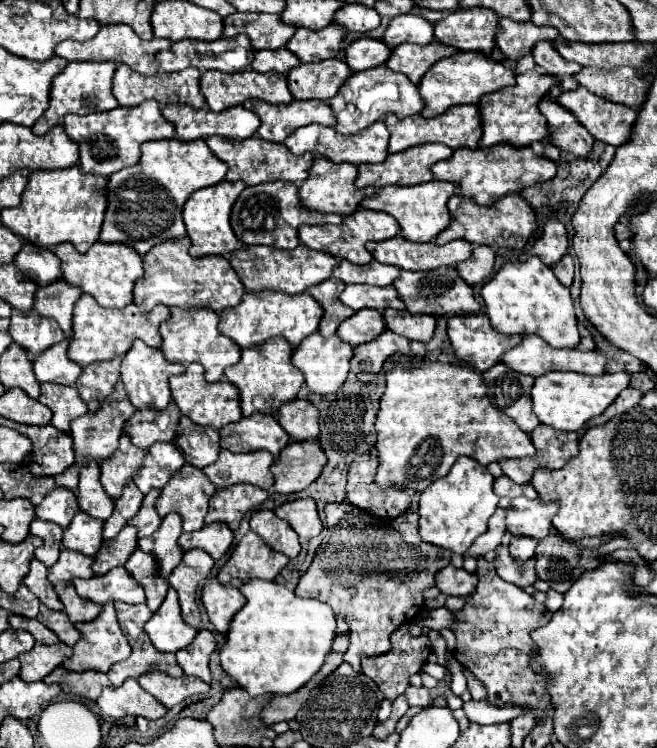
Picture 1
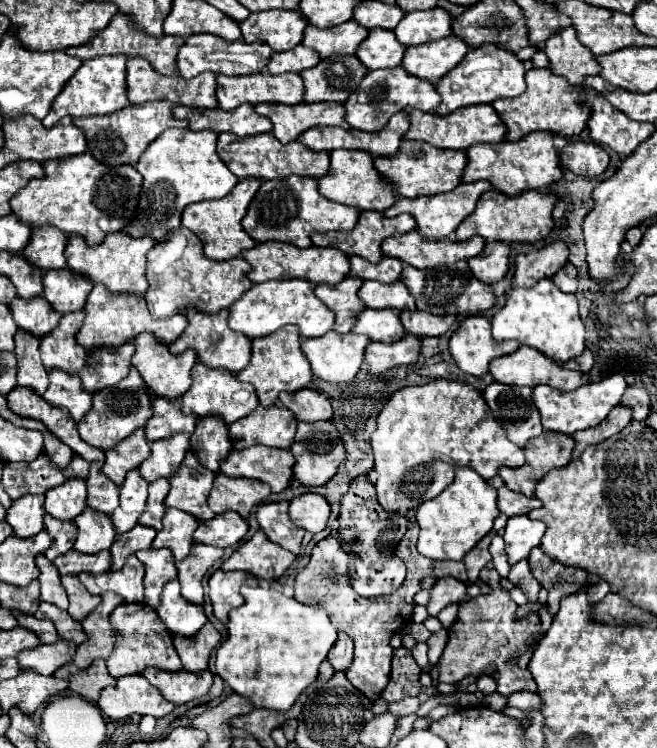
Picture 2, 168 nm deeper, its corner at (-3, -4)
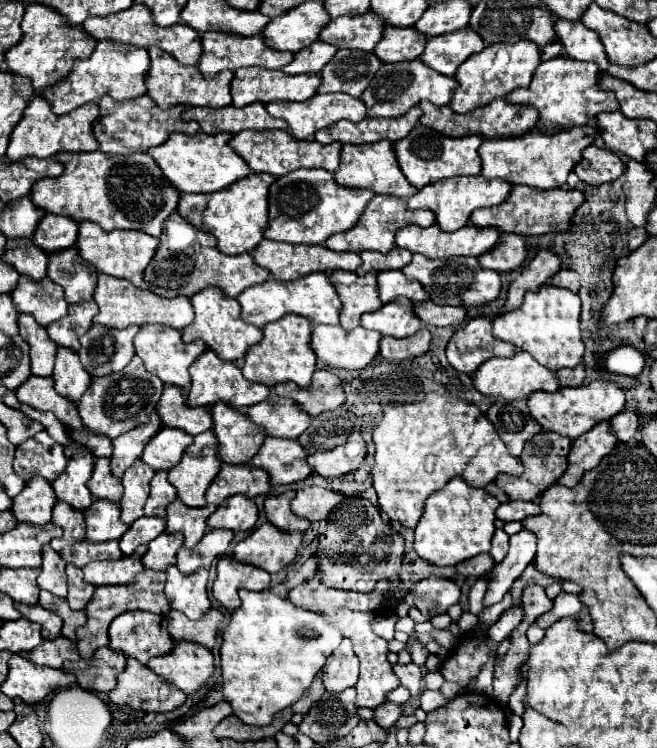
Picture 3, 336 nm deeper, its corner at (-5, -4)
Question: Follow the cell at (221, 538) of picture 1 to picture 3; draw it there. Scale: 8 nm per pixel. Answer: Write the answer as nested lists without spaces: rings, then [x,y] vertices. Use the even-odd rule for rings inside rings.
[[[230,496],[216,508],[216,512],[208,518],[210,528],[228,528],[228,530],[252,530],[258,520],[258,508],[254,500],[246,496]]]

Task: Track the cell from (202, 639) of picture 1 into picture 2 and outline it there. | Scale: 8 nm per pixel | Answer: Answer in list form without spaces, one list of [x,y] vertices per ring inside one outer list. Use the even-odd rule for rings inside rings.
[[[210,622],[206,626],[202,626],[198,636],[192,636],[190,640],[174,636],[174,646],[180,654],[184,670],[188,670],[188,672],[206,670],[208,668],[208,658],[210,658],[212,650],[220,644],[220,640],[222,640],[220,632]]]

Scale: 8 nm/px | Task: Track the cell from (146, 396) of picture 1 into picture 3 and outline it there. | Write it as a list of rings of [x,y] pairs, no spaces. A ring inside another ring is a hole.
[[[144,324],[134,338],[134,346],[136,346],[136,354],[142,358],[148,372],[156,374],[164,384],[172,384],[180,388],[188,388],[190,384],[188,368],[196,360],[196,356],[200,356],[206,350],[206,344],[202,340],[192,340],[192,344],[186,344],[182,340],[180,330],[162,324]]]

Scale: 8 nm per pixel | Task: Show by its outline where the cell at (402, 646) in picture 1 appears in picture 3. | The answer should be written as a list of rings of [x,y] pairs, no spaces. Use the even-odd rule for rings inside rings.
[[[394,664],[394,672],[396,672],[400,684],[406,686],[412,696],[418,696],[418,694],[420,694],[422,676],[424,676],[424,672],[422,672],[420,666],[416,666],[416,664],[406,664],[406,666]]]

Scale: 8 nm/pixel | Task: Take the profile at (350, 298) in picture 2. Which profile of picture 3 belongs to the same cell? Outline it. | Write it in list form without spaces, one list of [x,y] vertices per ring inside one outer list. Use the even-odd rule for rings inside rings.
[[[334,270],[330,274],[330,282],[334,284],[342,300],[340,324],[344,328],[348,330],[356,328],[360,324],[362,314],[374,312],[382,306],[382,300],[378,298],[376,276],[378,276],[376,270],[364,276],[358,276],[356,272],[348,272],[348,270]]]

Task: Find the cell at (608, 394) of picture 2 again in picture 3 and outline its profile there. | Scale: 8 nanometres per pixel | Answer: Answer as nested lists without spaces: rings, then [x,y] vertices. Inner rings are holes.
[[[590,382],[578,388],[560,388],[558,392],[534,392],[528,398],[528,410],[532,418],[548,432],[558,432],[576,440],[598,422],[610,422],[612,416],[624,408],[624,390],[614,382]]]

